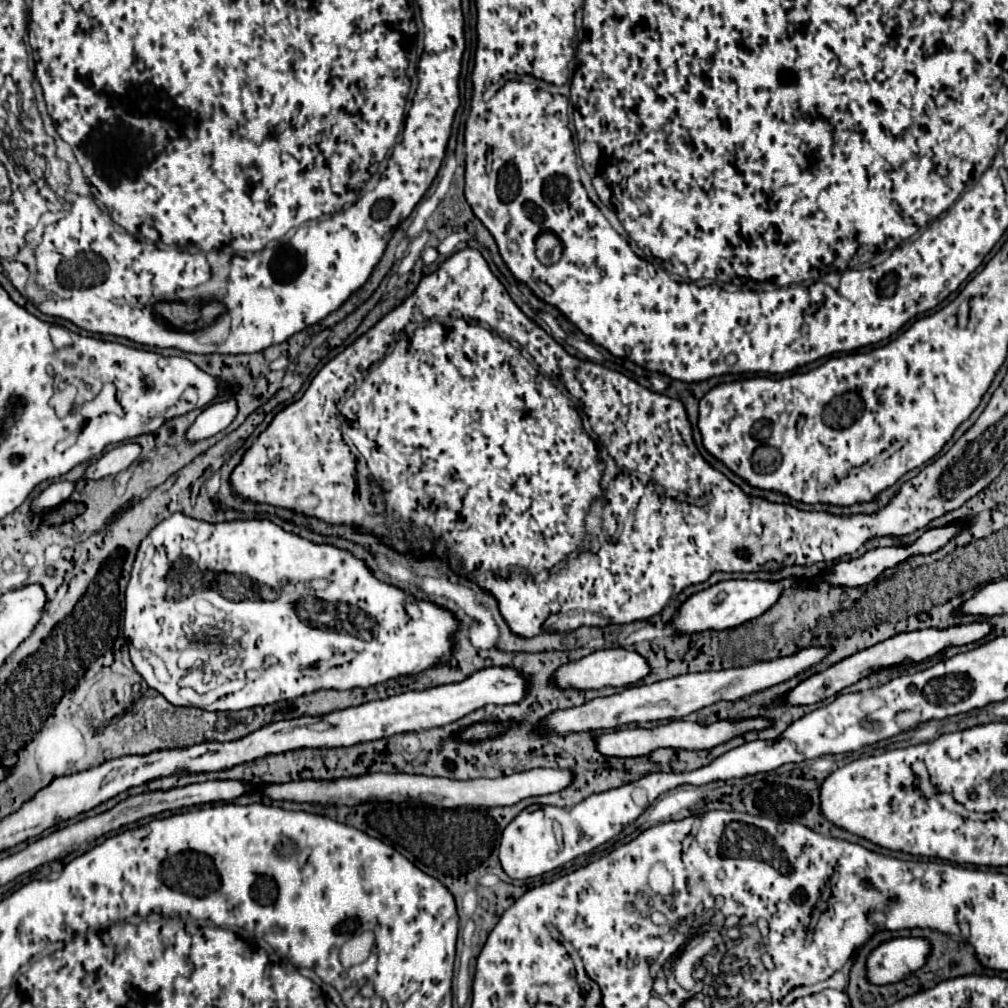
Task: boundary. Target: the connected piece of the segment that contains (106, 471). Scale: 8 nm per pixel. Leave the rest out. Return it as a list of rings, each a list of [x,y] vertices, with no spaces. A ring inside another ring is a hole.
[[[126,443],[126,445],[114,447],[108,453],[104,453],[96,463],[92,463],[84,471],[82,479],[102,479],[108,475],[116,475],[116,473],[124,471],[138,455],[140,455],[140,445],[136,445],[136,443]]]

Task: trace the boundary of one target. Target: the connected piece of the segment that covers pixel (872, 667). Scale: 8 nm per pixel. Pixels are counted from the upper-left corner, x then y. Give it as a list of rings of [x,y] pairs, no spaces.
[[[976,621],[976,623],[968,623],[968,625],[952,625],[946,629],[922,629],[922,631],[912,631],[912,633],[898,633],[874,647],[868,647],[852,657],[846,657],[844,661],[836,663],[834,667],[816,673],[812,677],[808,677],[806,681],[802,681],[796,689],[792,689],[786,695],[786,705],[814,705],[818,701],[824,701],[836,693],[840,693],[844,687],[854,685],[856,681],[868,677],[870,673],[876,673],[880,669],[892,667],[892,665],[902,665],[902,663],[912,663],[912,661],[926,661],[928,657],[940,653],[942,649],[950,647],[950,645],[968,645],[974,641],[984,639],[990,633],[990,623],[988,621]]]

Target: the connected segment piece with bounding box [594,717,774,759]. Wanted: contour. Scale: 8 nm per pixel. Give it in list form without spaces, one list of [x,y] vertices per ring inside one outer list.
[[[742,717],[734,721],[716,721],[710,725],[700,725],[692,721],[670,721],[666,725],[658,725],[654,729],[640,729],[640,727],[630,727],[630,729],[616,729],[610,733],[600,733],[596,735],[596,749],[604,757],[646,757],[656,749],[662,747],[672,747],[672,749],[690,749],[690,751],[702,751],[702,749],[712,749],[716,745],[722,745],[734,737],[740,737],[748,731],[762,731],[770,729],[774,725],[772,719],[766,717]]]

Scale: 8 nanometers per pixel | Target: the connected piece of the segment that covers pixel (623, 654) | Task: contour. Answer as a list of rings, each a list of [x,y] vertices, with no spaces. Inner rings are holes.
[[[604,649],[604,651],[594,651],[588,657],[582,657],[576,663],[566,663],[562,665],[556,675],[554,683],[558,687],[574,687],[574,689],[602,689],[602,687],[630,687],[636,685],[640,679],[648,677],[652,673],[648,661],[632,649]]]

